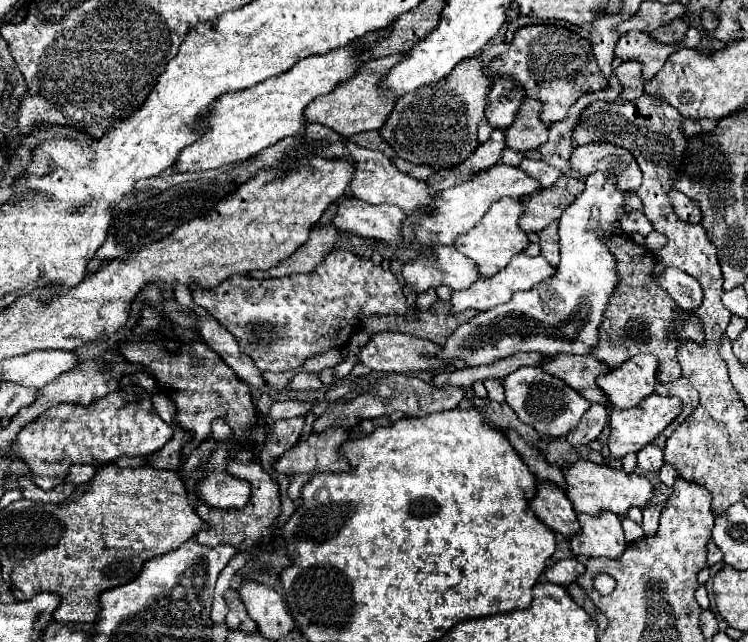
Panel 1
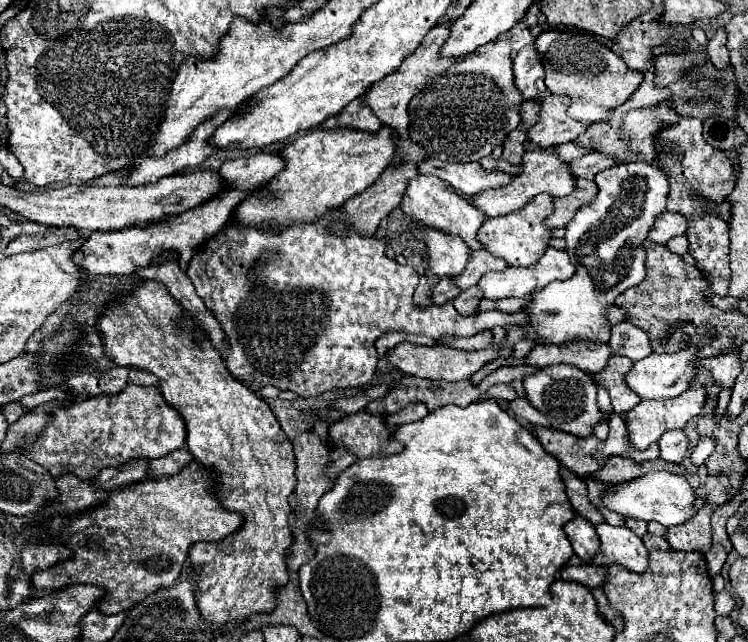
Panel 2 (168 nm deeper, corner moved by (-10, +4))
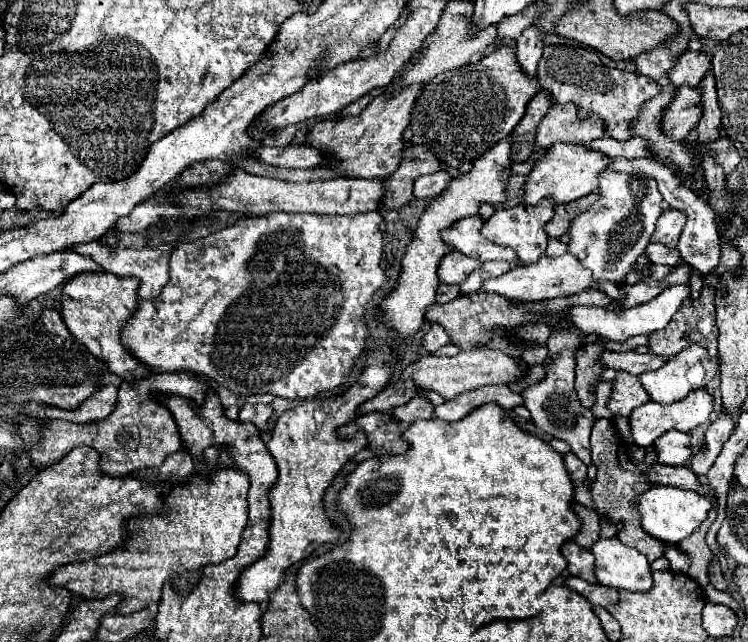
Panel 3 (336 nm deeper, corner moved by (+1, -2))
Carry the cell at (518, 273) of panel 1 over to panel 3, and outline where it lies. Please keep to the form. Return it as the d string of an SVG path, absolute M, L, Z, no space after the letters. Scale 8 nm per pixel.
M565 253L561 257L543 255L539 259L539 263L521 265L521 267L515 267L511 271L507 271L505 275L501 275L497 279L487 279L483 283L483 291L499 293L499 295L503 295L505 299L511 299L511 301L545 301L545 299L553 299L553 297L567 297L567 295L581 293L589 285L597 287L597 289L603 289L611 299L621 299L623 297L619 285L613 285L611 281L595 283L593 277L591 277L591 271L581 267L581 263L569 253Z

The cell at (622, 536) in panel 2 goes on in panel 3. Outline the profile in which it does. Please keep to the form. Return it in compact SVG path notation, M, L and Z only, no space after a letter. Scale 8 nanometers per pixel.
M617 537L597 539L591 553L595 555L595 575L599 583L629 591L651 589L649 561L637 549L625 547Z

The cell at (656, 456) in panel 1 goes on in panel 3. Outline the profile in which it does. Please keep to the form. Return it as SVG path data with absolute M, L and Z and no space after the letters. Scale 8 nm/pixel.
M667 431L653 443L653 449L657 453L657 463L679 467L691 457L691 439L687 433Z

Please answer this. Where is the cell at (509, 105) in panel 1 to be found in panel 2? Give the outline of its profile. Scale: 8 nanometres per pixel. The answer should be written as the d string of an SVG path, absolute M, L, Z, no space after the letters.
M526 45L518 51L514 59L514 75L516 75L516 87L520 89L524 101L544 97L546 93L544 65L534 45Z

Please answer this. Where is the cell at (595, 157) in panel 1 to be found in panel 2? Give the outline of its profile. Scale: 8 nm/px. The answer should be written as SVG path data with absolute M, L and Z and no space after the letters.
M662 101L648 109L636 109L624 115L624 131L630 135L630 149L636 151L644 161L656 157L656 135L670 125L676 125L680 115L676 113L672 101Z

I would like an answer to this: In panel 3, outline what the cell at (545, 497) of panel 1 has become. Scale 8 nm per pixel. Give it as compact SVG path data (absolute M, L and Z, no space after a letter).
M567 541L567 543L561 547L561 553L563 553L563 557L565 557L567 563L569 563L567 569L569 569L571 575L581 577L581 579L585 579L585 581L589 581L589 583L597 583L595 573L593 573L593 561L595 561L595 559L593 559L591 551L579 547L575 541Z

